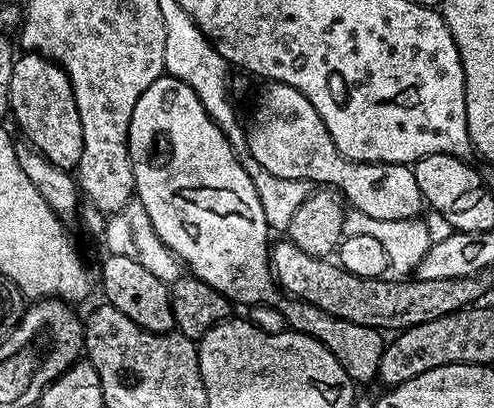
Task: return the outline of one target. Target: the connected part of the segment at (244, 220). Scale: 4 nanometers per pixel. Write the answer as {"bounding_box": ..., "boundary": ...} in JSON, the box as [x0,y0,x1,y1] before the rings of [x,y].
{"bounding_box":[127,76,385,384],"boundary":[[[164,76],[153,80],[153,84],[141,92],[141,100],[137,100],[133,107],[133,120],[129,120],[127,147],[133,168],[135,198],[144,205],[157,236],[194,277],[217,288],[217,292],[230,298],[232,303],[244,302],[247,308],[274,306],[283,313],[288,327],[296,335],[304,334],[330,346],[333,356],[337,356],[341,368],[345,368],[352,382],[362,384],[378,375],[385,345],[384,335],[380,331],[371,326],[341,320],[321,308],[283,293],[271,272],[271,246],[267,242],[269,227],[265,210],[261,208],[261,198],[257,196],[257,188],[253,188],[253,180],[249,172],[245,172],[235,149],[221,128],[217,128],[217,124],[205,112],[201,100],[197,100],[197,94],[193,88],[189,88],[189,84]]]}

